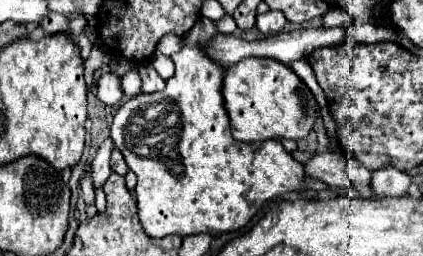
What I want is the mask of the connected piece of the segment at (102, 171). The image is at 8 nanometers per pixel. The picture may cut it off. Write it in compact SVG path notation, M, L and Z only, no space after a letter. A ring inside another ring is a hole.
M106 138L100 144L100 148L98 148L98 152L92 160L92 182L94 182L94 186L102 186L106 182L106 178L110 176L110 172L112 172L110 170L110 152L112 152L112 148L114 148L114 142L110 138Z

